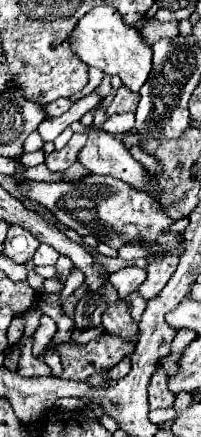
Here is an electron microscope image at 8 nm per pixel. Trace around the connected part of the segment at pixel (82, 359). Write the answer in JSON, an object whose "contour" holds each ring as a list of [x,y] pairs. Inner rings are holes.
{"contour":[[[102,334],[98,340],[92,340],[82,348],[74,342],[60,344],[58,352],[64,368],[62,378],[84,382],[92,372],[112,368],[126,354],[132,354],[134,344],[110,334]]]}

